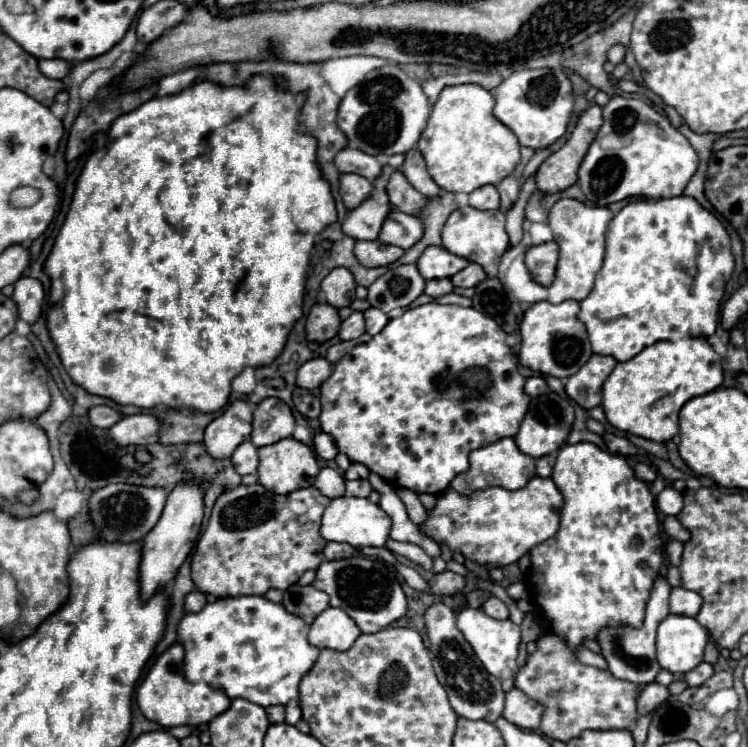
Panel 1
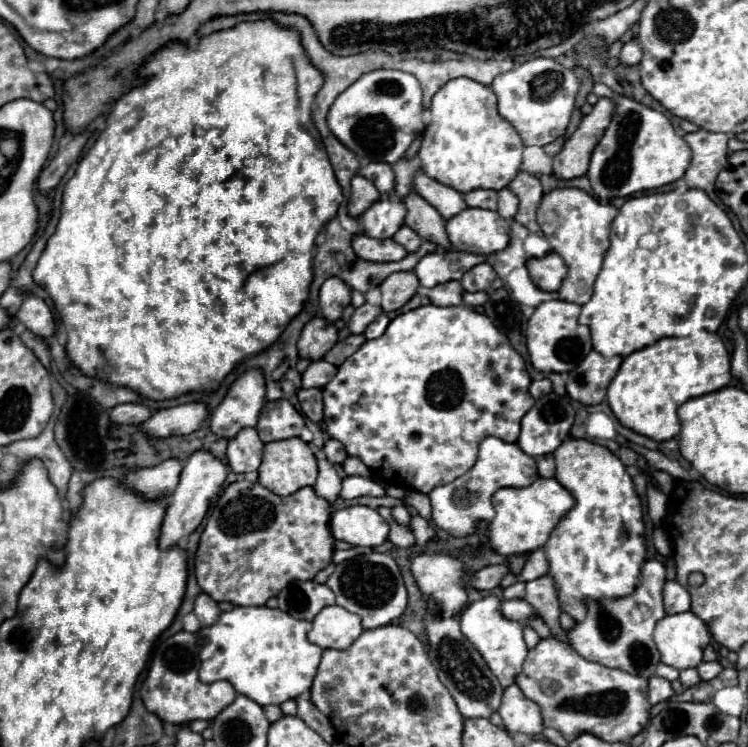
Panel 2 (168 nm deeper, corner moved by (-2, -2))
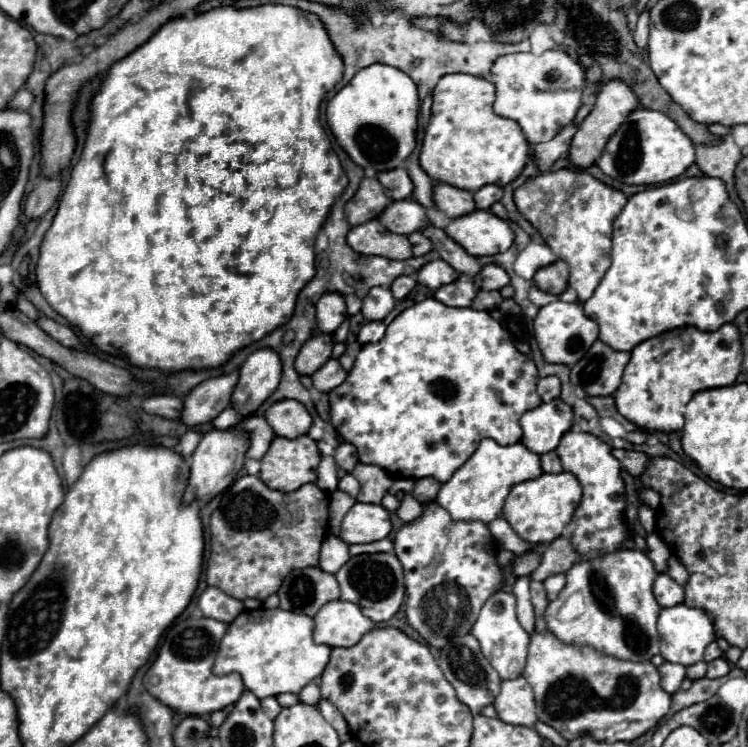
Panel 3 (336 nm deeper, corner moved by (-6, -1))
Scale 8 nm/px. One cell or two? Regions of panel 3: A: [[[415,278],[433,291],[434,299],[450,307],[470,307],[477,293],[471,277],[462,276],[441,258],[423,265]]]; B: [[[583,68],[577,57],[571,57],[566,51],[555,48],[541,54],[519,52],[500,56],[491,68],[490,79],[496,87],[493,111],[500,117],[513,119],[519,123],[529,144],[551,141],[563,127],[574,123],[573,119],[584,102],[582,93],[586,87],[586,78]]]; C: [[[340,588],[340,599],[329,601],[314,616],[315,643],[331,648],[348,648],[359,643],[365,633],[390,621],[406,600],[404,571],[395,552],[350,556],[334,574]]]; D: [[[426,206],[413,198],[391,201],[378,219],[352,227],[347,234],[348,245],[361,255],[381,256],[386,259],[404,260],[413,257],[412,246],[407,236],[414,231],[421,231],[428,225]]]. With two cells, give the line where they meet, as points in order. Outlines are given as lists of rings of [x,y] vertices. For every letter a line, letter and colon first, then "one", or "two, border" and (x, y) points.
A: two, border (461, 275), (452, 282), (447, 282), (433, 291)
B: one
C: two, border (340, 598), (353, 602), (375, 624)
D: two, border (377, 220), (387, 230), (406, 236)

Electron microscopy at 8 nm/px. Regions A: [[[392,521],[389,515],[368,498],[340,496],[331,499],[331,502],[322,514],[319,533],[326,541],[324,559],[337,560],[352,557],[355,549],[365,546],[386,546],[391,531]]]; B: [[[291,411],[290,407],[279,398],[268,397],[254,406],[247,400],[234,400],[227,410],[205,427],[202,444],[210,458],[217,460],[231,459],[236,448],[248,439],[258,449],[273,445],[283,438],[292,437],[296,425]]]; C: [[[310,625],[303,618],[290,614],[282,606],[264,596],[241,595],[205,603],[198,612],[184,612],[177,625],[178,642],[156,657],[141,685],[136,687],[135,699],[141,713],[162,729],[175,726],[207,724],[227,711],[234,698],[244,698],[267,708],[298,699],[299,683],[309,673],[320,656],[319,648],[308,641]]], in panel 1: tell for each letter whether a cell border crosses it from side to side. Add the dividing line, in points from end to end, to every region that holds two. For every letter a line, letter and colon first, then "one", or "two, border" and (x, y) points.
A: two, border (326, 541), (341, 541), (350, 544), (354, 549)
B: two, border (253, 406), (251, 408), (250, 438)
C: two, border (178, 641), (183, 649), (182, 675), (191, 682), (203, 682), (220, 689), (231, 700)

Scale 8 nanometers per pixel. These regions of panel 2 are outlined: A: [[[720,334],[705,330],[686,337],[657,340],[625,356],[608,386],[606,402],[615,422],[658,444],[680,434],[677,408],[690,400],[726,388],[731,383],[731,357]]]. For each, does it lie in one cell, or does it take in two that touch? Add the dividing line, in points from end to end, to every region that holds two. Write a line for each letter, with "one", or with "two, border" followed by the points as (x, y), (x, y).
A: one

